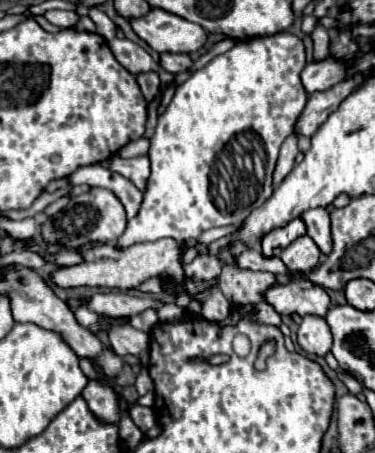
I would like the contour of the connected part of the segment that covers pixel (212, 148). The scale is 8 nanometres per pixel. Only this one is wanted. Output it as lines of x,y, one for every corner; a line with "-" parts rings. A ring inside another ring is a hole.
277,33
249,41
253,43
243,41
227,53
217,55
175,89
165,113
159,115
159,123
151,139
151,179
143,195
141,211
127,223
117,247
129,247
141,241
157,241
163,237
193,243
207,229
245,221
253,209
259,209
271,197
271,175
281,143
293,133
295,121
307,103
307,93
303,91
299,79
299,73
305,67
305,45
293,33
-
211,165
213,177
217,177
217,207
209,195
-
257,165
261,165
261,175
255,173

